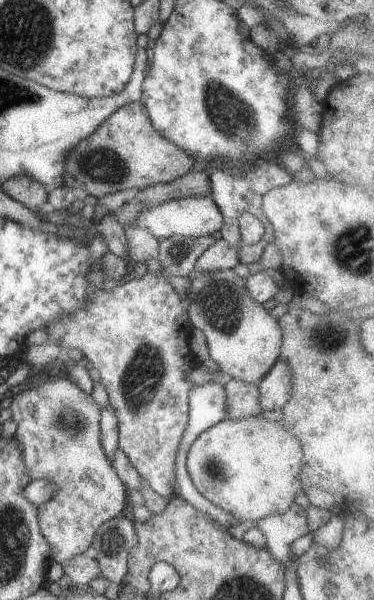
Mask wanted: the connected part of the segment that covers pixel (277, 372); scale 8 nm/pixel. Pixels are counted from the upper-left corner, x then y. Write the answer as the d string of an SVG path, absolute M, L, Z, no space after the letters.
M279 359L259 382L259 401L264 411L281 409L291 399L292 374L289 362Z

